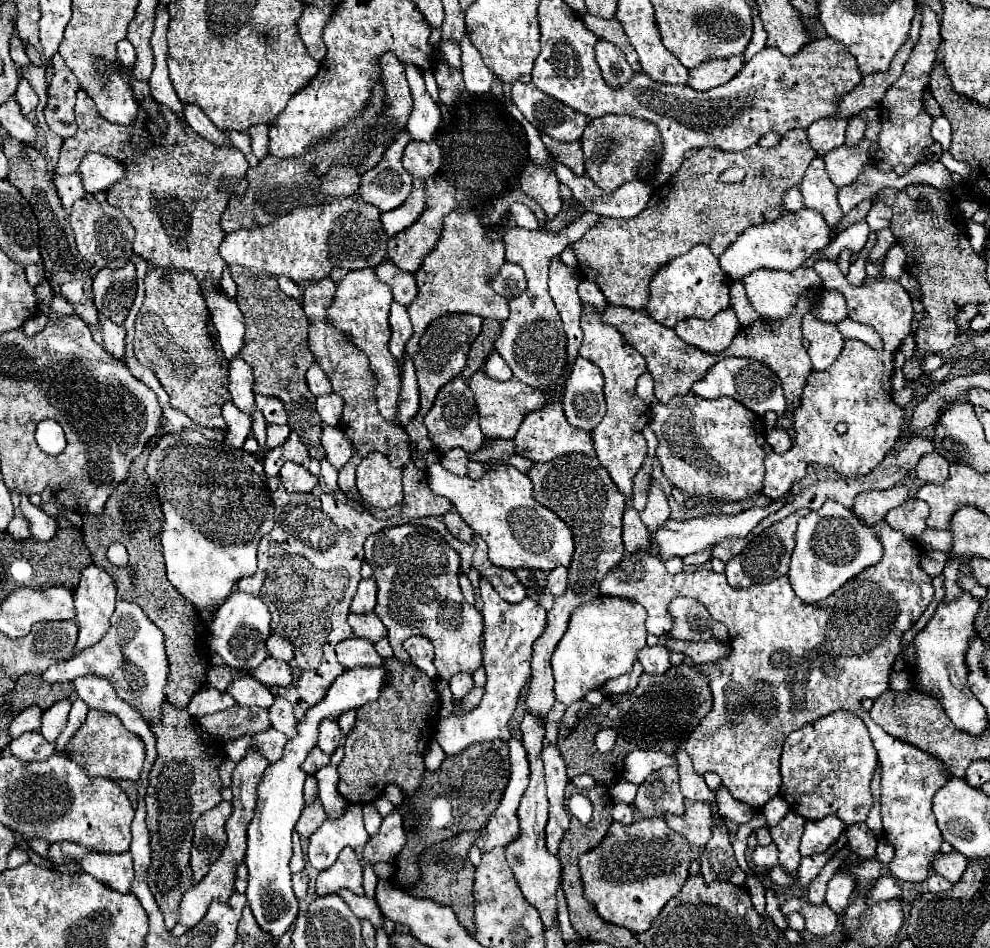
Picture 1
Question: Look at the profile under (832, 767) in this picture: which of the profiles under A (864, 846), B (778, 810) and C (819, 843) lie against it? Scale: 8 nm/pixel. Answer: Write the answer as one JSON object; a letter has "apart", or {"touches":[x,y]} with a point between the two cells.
{"A":{"touches":[856,822]},"B":{"touches":[785,800]},"C":{"touches":[829,815]}}

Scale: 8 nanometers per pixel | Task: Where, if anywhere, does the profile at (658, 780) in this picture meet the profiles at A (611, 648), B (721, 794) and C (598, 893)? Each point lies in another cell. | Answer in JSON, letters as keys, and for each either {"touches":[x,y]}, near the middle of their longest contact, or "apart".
{"A":"apart","B":"apart","C":{"touches":[651,817]}}

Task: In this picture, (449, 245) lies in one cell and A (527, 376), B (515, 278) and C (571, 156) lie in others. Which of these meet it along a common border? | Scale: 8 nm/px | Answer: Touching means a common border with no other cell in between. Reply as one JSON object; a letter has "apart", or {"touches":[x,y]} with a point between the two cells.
{"A":{"touches":[509,311]},"B":{"touches":[492,285]},"C":"apart"}

